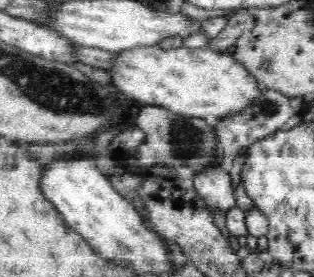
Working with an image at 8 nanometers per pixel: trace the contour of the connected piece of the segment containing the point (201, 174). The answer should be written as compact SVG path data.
M221 164L201 169L191 179L196 191L203 198L209 210L216 208L226 213L235 207L231 177Z

